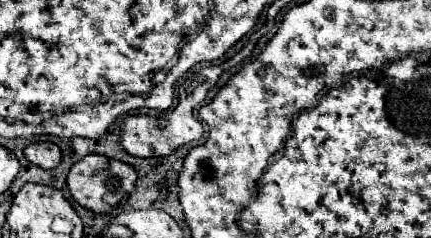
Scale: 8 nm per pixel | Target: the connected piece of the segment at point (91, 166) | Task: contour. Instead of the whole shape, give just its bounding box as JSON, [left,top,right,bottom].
[67,155,137,213]

